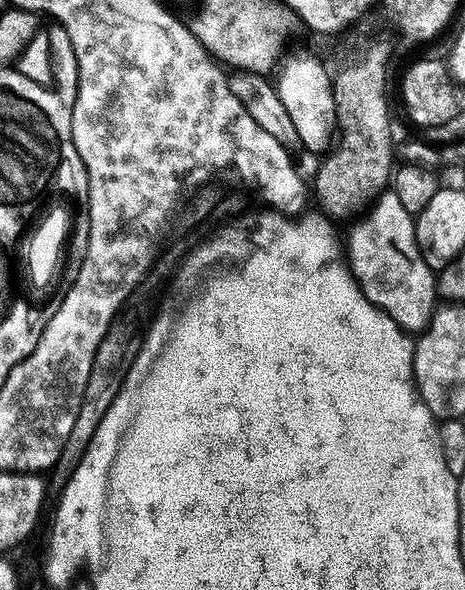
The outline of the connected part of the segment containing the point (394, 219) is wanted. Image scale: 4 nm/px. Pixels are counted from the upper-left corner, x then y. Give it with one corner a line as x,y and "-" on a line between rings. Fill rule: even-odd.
384,190
359,222
347,244
345,240
345,256
352,276
363,289
365,298
393,318
404,332
422,332
437,307
437,276
417,246
415,216
405,210
394,190

